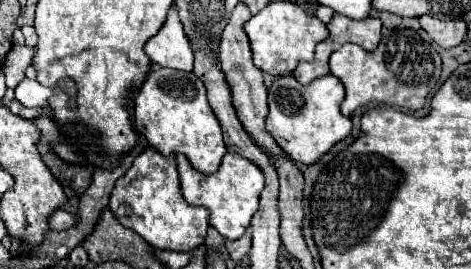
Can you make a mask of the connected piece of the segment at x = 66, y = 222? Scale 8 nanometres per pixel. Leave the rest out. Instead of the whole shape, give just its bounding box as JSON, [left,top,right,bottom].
[48,210,74,230]

